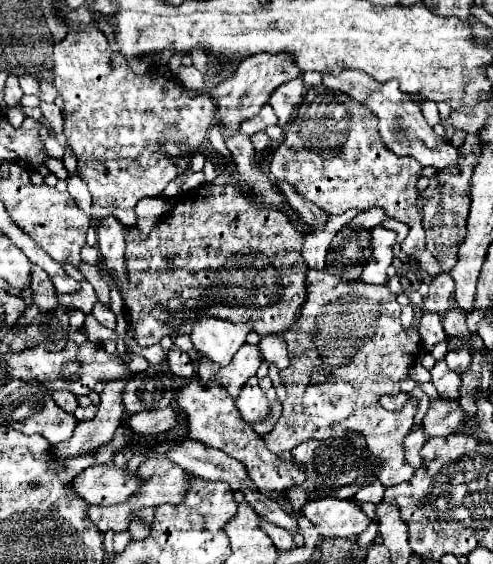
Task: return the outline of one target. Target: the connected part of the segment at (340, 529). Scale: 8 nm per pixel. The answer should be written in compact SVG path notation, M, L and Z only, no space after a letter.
M323 497L307 503L301 511L323 537L353 537L367 529L371 519L349 499Z

